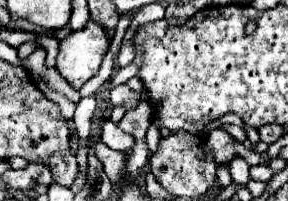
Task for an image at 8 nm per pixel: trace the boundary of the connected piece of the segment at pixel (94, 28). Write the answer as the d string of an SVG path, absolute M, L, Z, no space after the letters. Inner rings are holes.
M89 20L87 28L81 32L71 32L59 42L59 54L55 68L67 78L73 88L81 88L89 78L93 78L109 50L107 32Z

